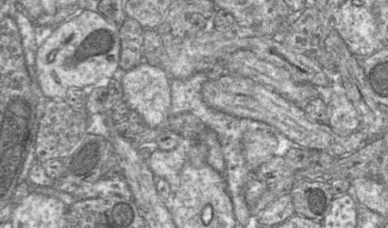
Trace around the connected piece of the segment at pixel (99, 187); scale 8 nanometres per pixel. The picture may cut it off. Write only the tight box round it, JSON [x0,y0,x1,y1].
[31,178,133,207]

